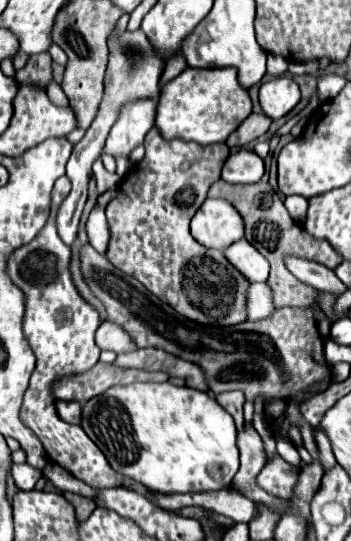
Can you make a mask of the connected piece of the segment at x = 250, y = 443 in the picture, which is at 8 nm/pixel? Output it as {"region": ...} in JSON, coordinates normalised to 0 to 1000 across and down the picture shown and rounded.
{"region":[[[695,789],[678,800],[678,830],[684,830],[684,871],[672,874],[661,893],[695,904],[695,919],[718,926],[746,926],[778,941],[789,939],[803,952],[821,948],[826,945],[821,924],[781,922],[746,904],[729,904],[729,896],[718,896],[718,889],[729,889],[735,871],[752,863],[752,819],[724,789]]]}

